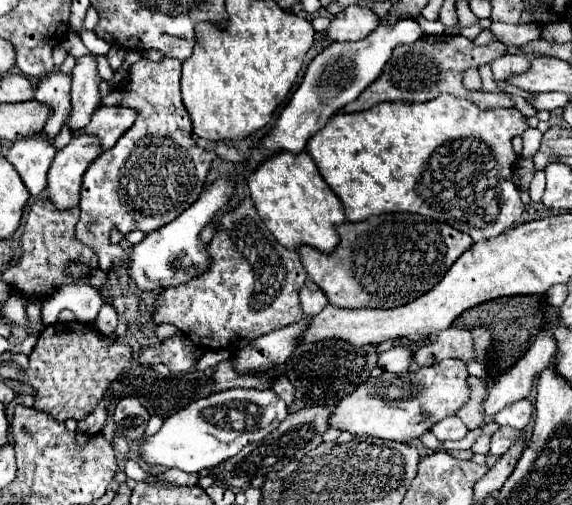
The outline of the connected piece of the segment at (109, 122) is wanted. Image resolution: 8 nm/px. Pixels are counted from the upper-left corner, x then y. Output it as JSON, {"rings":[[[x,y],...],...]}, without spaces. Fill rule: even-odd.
{"rings":[[[100,106],[94,110],[88,126],[82,130],[74,130],[72,136],[82,136],[82,134],[94,134],[100,140],[102,150],[110,150],[118,142],[118,138],[134,124],[136,120],[136,110],[122,108],[122,106]]]}

